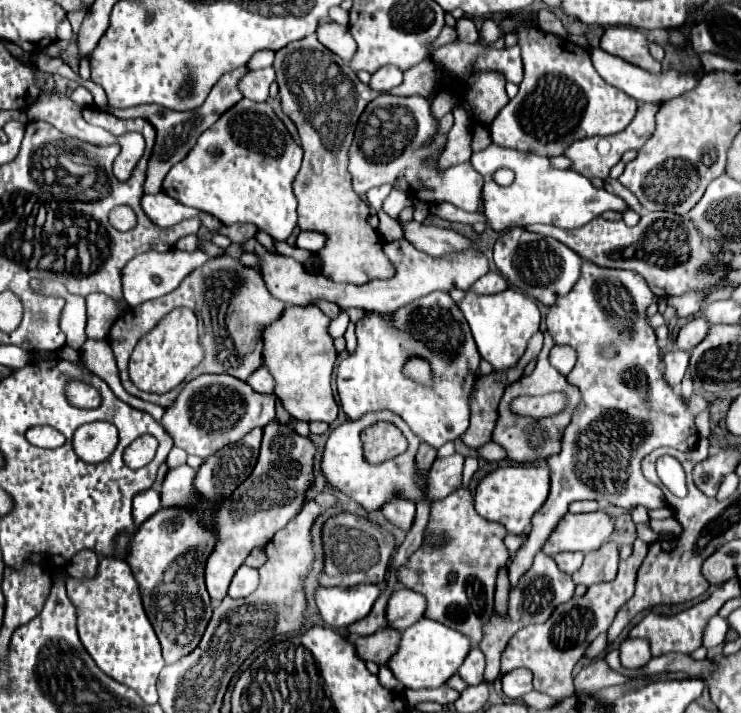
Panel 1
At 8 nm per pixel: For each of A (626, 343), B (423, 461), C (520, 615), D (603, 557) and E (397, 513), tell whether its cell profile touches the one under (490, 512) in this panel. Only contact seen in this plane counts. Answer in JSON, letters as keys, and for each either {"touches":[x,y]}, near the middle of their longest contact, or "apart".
{"A":{"touches":[544,500]},"B":"apart","C":"apart","D":"apart","E":"apart"}

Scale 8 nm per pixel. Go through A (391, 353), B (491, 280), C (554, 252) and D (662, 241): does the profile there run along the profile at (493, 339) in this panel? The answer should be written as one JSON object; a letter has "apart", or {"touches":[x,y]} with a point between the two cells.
{"A":{"touches":[470,330]},"B":{"touches":[488,294]},"C":{"touches":[524,293]},"D":"apart"}

